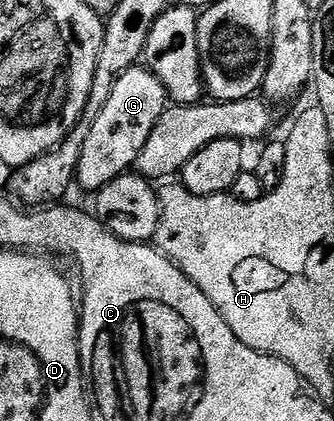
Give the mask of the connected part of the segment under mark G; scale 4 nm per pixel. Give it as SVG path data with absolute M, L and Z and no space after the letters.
M139 64L129 67L117 80L113 92L109 92L109 101L105 103L105 108L101 108L97 120L93 120L93 128L89 128L75 173L77 186L97 192L105 188L105 184L115 182L117 176L128 173L134 167L141 148L145 148L149 132L153 132L168 105L167 93L157 76Z

